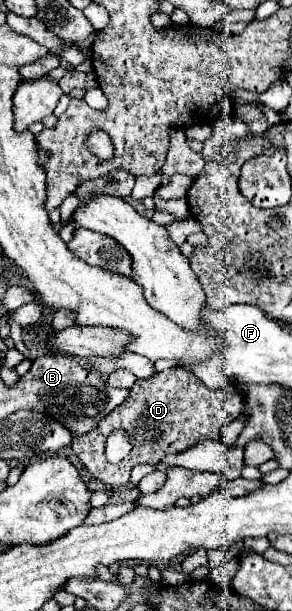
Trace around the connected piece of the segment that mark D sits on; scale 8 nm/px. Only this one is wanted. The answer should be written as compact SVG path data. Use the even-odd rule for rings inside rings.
M172 368L154 374L150 380L136 380L130 388L130 396L116 406L106 418L102 418L96 430L84 436L76 436L72 450L88 468L88 472L110 488L126 486L130 482L130 470L138 464L160 464L168 454L178 454L202 440L220 440L222 426L234 422L242 410L242 392L232 390L206 390L206 386L186 368ZM114 430L124 430L132 444L130 454L120 464L110 464L104 454L106 438Z

